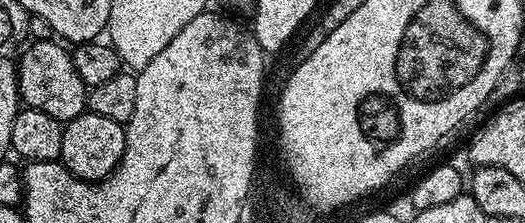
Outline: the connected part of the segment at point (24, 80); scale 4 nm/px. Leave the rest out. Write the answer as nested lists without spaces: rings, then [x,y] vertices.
[[[56,40],[33,41],[30,49],[19,57],[17,85],[21,88],[22,102],[28,108],[47,111],[51,119],[68,123],[87,109],[87,86],[73,62],[73,54]]]

